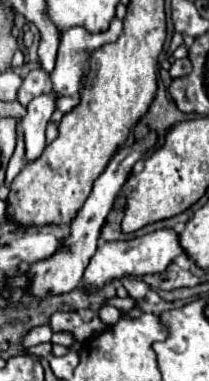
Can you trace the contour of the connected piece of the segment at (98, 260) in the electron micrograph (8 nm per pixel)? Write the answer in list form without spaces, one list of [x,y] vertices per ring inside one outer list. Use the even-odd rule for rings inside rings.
[[[161,228],[147,236],[139,236],[139,238],[123,240],[123,242],[101,242],[85,270],[85,276],[83,276],[85,290],[93,292],[101,288],[105,282],[111,282],[123,276],[145,276],[145,274],[163,272],[173,262],[173,258],[177,258],[181,252],[183,250],[179,250],[179,234],[171,228]]]

